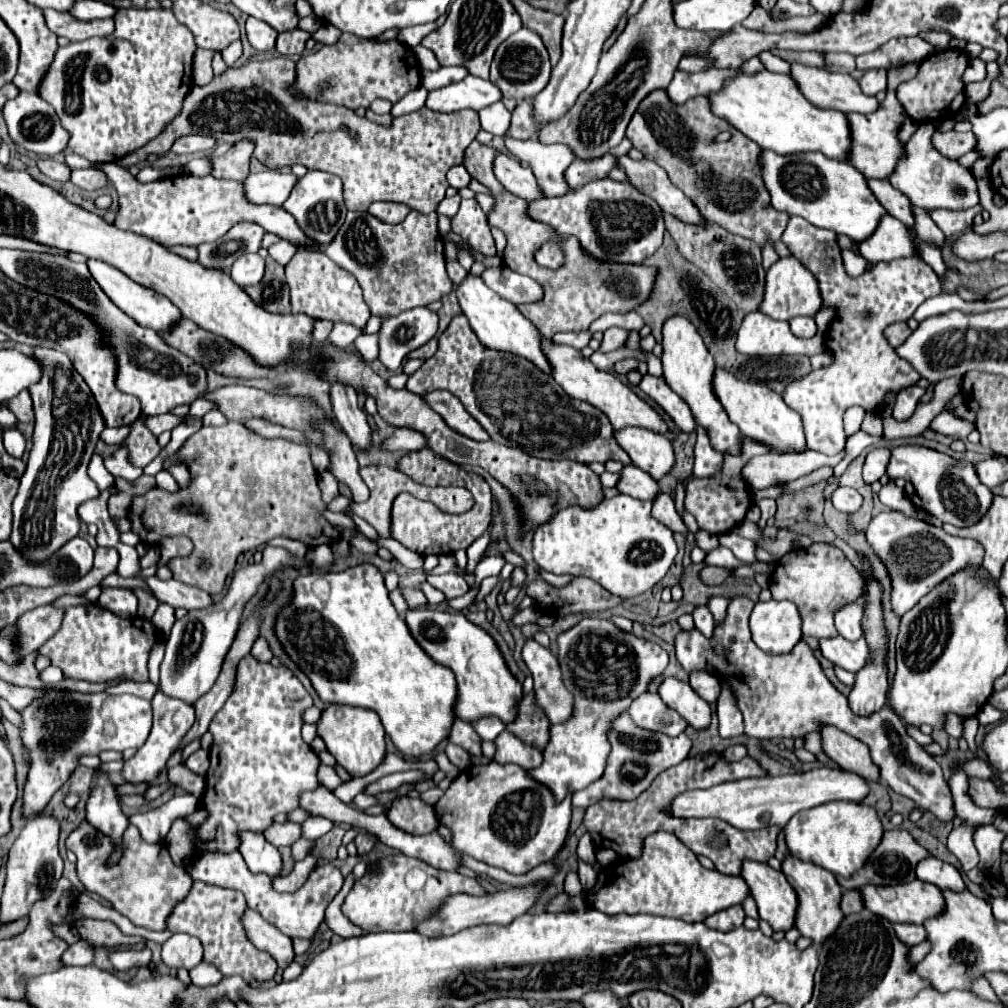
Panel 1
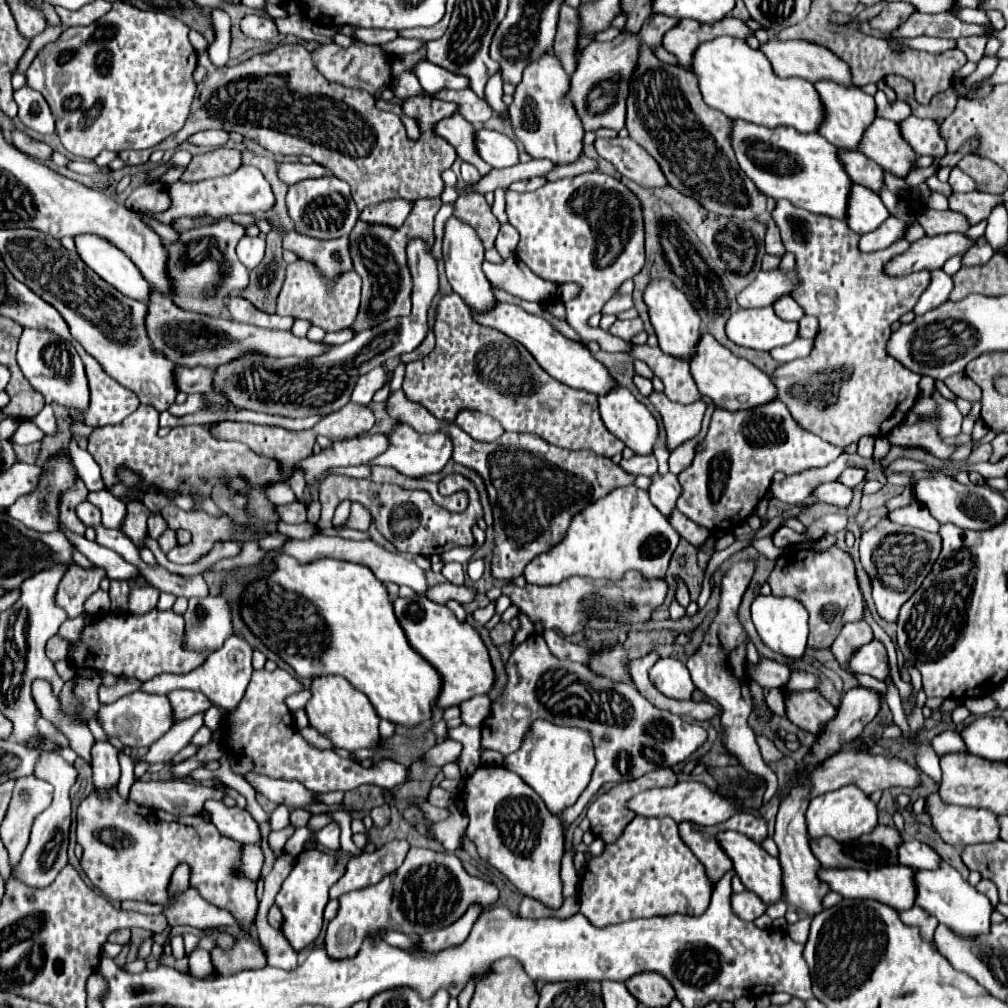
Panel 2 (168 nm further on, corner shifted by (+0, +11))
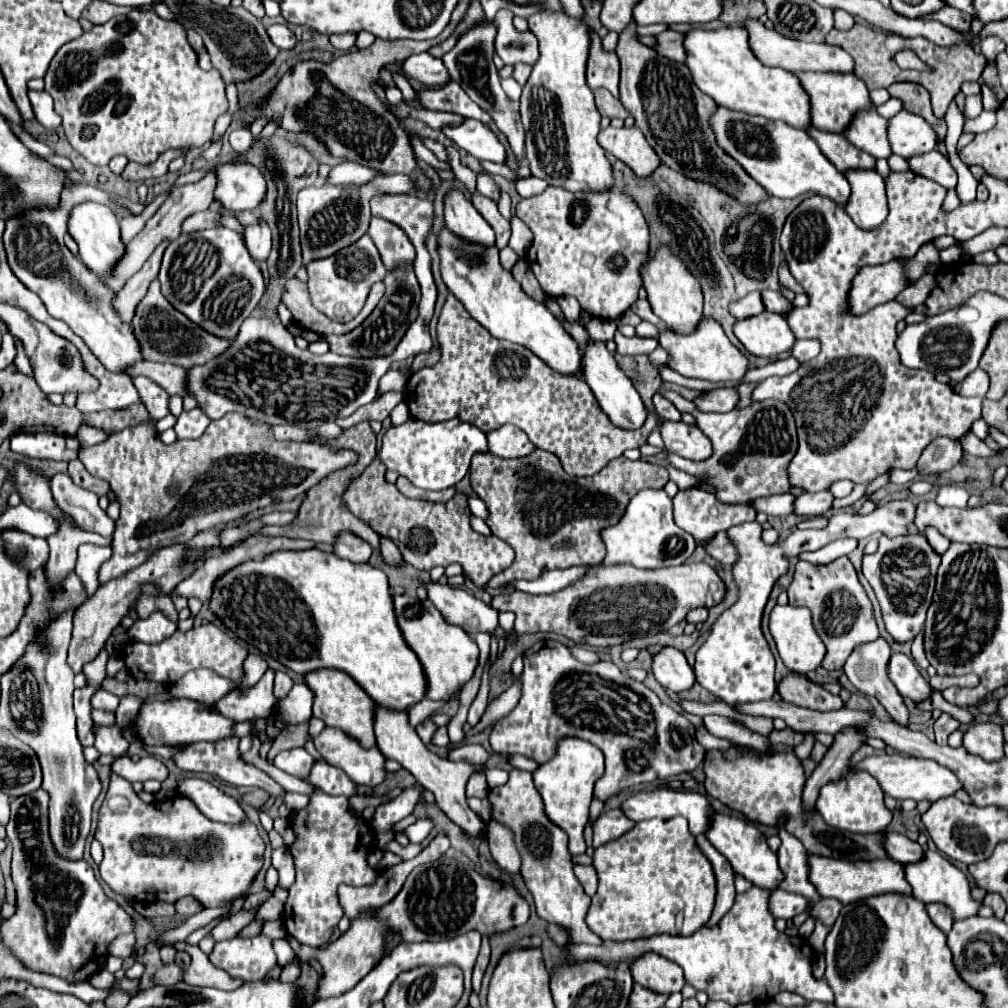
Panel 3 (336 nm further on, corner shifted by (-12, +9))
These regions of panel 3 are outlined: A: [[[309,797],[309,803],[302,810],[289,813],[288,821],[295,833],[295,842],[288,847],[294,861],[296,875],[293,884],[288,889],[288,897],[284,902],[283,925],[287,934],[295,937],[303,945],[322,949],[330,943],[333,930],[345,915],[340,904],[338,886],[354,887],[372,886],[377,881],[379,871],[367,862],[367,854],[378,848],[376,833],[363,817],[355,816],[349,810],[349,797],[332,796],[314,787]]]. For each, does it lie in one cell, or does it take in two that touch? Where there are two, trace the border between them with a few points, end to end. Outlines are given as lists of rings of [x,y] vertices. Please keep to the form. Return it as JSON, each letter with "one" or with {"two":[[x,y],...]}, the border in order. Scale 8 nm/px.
{"A":"one"}

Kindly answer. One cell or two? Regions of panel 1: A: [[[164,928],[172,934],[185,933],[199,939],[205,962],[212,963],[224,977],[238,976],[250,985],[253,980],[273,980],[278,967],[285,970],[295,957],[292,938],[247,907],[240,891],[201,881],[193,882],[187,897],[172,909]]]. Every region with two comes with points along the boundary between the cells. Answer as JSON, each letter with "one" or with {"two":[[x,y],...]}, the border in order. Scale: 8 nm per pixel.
{"A":{"two":[[247,907],[240,917],[244,933],[254,946],[264,950],[278,966]]}}

